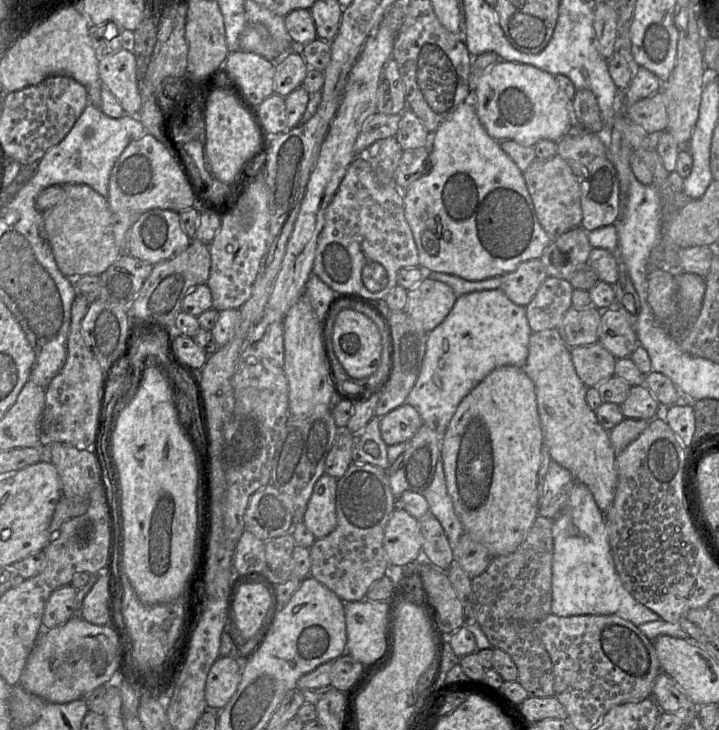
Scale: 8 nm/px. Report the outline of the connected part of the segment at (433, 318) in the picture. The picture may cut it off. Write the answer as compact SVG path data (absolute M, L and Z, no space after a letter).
M426 276L408 290L406 313L429 333L445 320L457 298L449 285Z

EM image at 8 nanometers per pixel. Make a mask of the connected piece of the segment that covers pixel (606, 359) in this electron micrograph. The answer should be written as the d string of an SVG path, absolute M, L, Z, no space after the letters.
M599 342L571 349L576 372L587 387L597 387L615 375L616 358Z

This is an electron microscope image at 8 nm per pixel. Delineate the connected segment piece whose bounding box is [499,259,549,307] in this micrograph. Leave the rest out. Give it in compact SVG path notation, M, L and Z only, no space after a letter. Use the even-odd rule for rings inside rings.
M532 259L521 263L515 271L499 277L502 280L501 289L508 298L526 307L548 276L542 261Z

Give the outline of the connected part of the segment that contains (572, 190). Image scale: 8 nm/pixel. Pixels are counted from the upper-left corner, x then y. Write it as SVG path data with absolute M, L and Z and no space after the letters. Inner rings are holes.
M556 154L549 160L534 160L524 172L524 179L538 220L551 241L581 225L583 218L581 184L569 164L562 157Z

